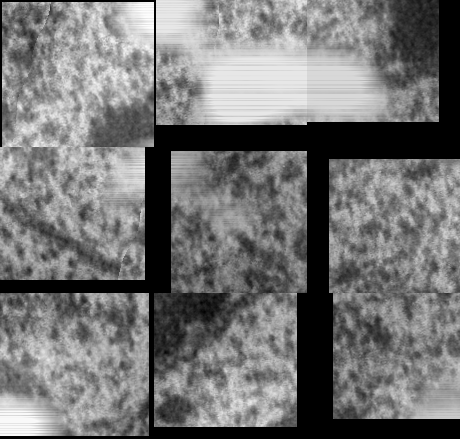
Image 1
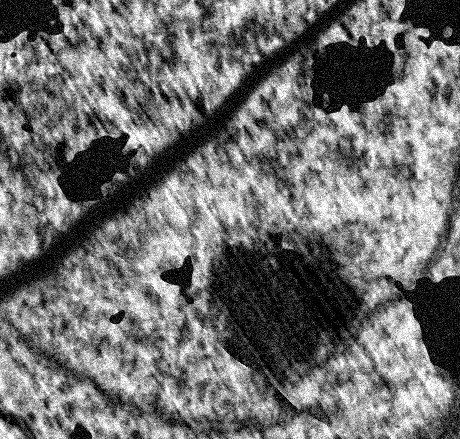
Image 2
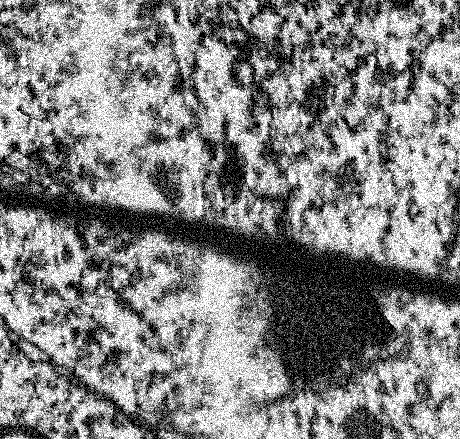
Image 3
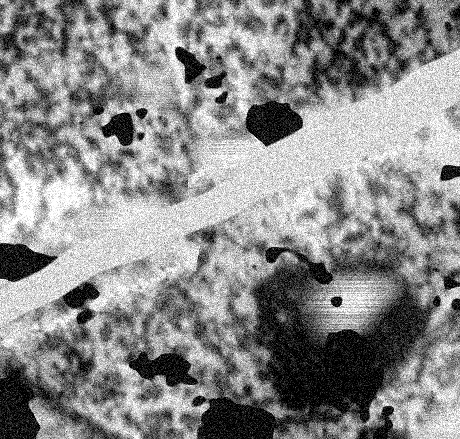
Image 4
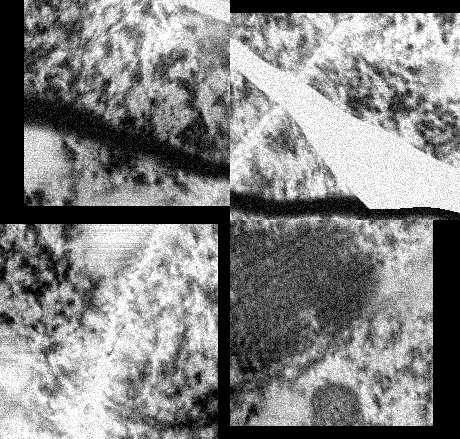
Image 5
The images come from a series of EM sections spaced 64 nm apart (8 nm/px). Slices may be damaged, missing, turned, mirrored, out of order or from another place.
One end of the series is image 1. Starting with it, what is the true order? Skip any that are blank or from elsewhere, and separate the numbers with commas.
1, 2, 3, 4, 5

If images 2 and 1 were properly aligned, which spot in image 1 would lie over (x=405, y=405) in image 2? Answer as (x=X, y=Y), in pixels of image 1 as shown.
(x=273, y=398)

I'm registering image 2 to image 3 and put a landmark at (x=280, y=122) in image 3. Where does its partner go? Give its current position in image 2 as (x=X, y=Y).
(x=273, y=96)

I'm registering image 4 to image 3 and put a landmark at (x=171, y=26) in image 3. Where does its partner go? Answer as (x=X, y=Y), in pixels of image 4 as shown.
(x=166, y=49)

